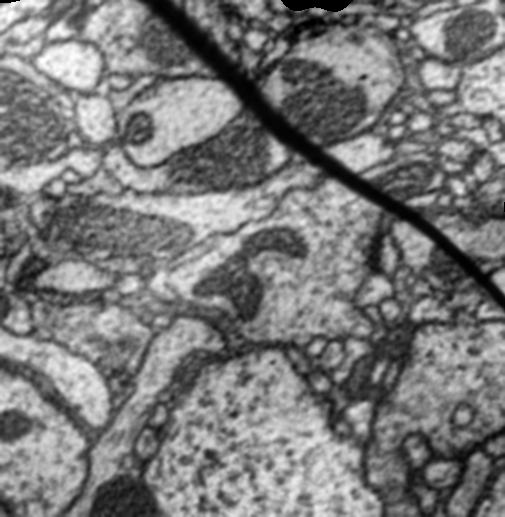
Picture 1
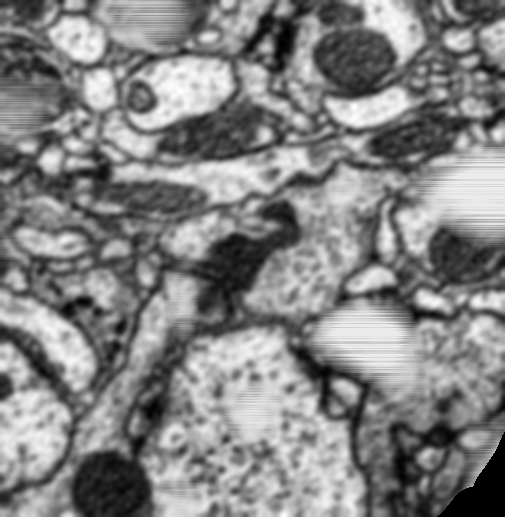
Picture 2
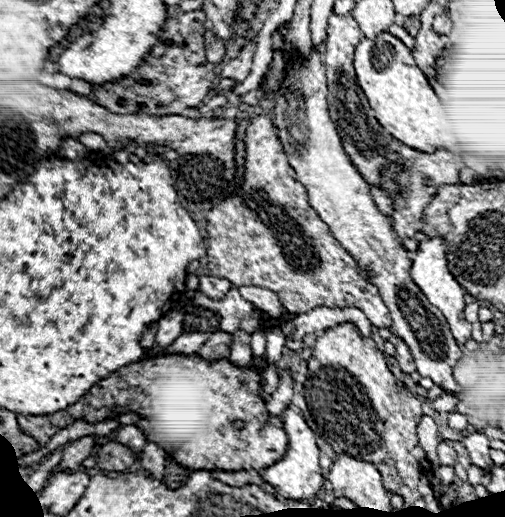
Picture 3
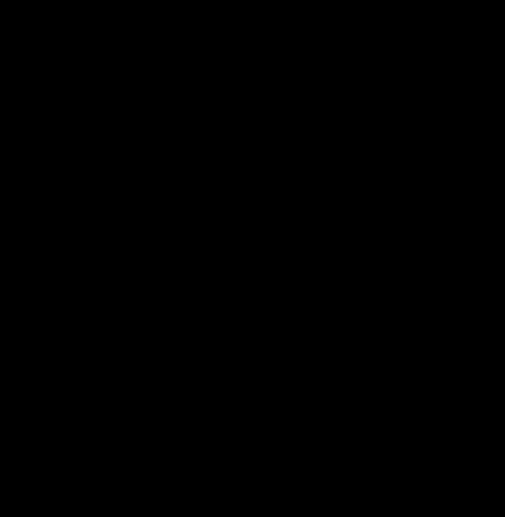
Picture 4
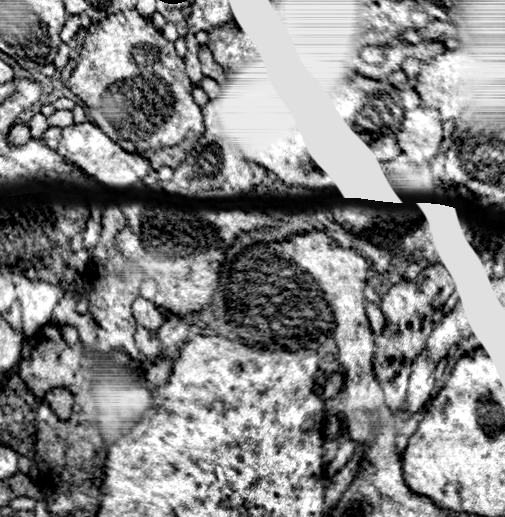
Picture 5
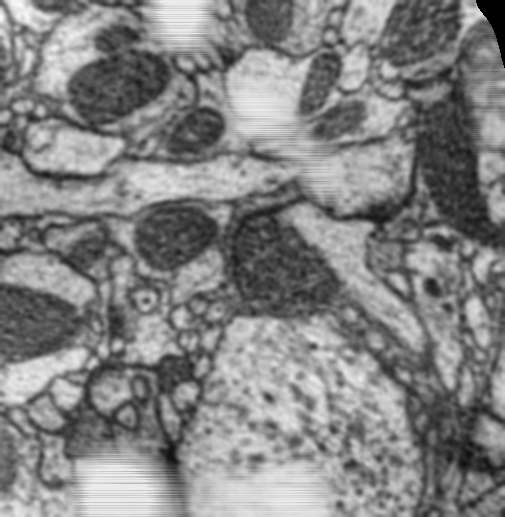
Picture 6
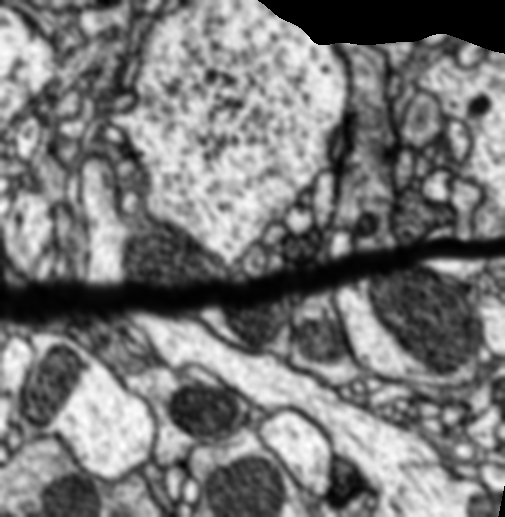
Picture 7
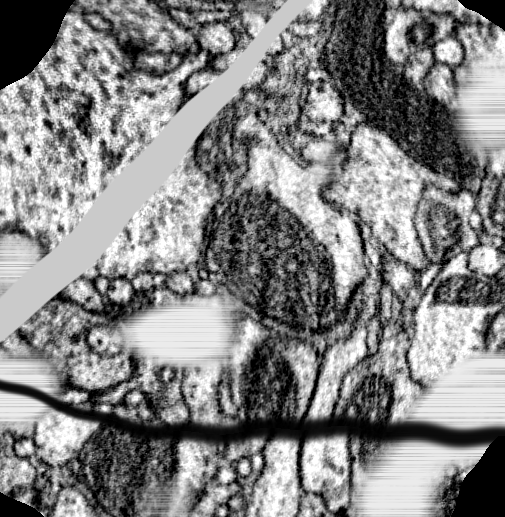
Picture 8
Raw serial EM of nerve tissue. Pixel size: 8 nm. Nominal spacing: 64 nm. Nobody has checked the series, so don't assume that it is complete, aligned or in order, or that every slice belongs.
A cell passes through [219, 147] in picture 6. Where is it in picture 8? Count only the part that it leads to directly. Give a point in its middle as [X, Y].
[369, 404]

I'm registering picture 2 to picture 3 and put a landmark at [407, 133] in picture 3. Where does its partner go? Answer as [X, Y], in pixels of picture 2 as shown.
[218, 95]

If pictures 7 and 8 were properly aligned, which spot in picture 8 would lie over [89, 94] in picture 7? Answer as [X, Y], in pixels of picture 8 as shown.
[185, 36]

